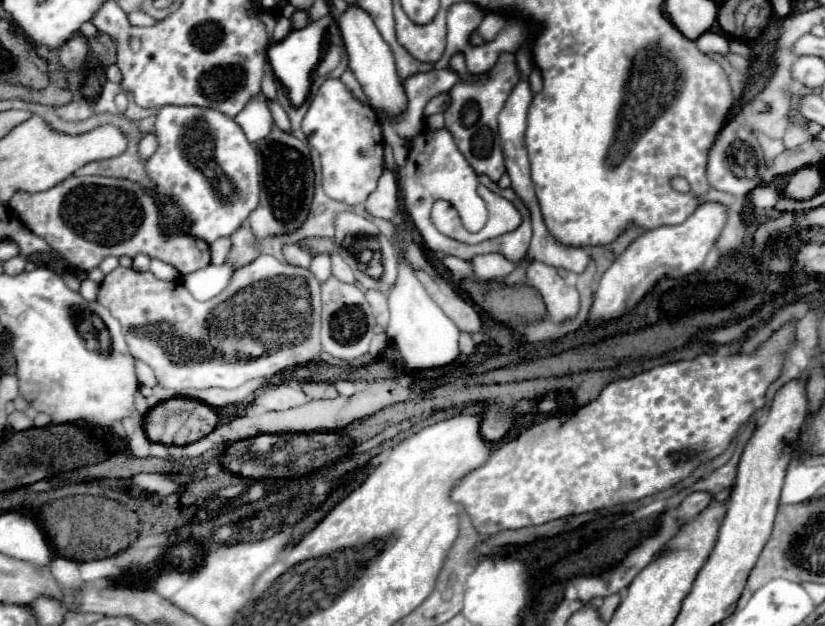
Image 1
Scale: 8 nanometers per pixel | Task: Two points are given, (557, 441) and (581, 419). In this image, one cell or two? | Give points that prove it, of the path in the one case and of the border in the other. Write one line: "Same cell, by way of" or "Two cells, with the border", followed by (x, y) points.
Same cell, by way of (568, 429)

